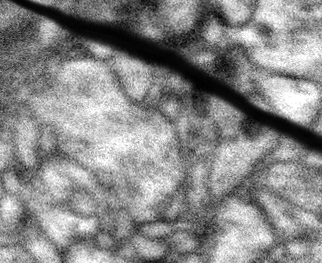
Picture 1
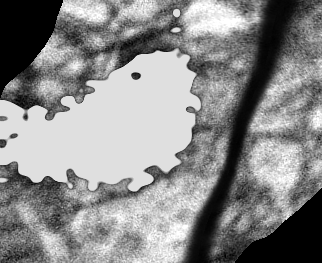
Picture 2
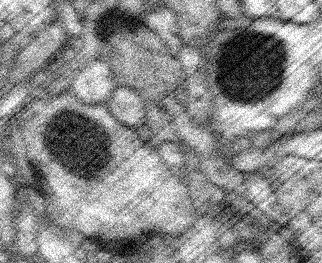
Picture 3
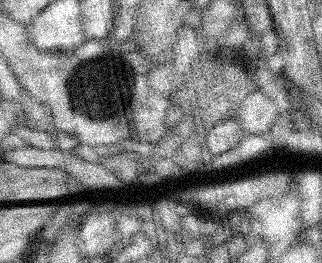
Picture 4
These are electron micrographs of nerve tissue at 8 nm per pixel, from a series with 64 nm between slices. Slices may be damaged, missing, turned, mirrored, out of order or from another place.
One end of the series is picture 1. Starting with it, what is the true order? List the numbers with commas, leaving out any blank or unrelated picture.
1, 2, 4, 3

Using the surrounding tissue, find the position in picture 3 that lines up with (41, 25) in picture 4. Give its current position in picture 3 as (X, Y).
(313, 3)

